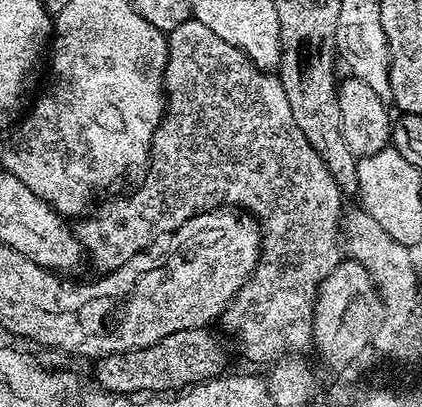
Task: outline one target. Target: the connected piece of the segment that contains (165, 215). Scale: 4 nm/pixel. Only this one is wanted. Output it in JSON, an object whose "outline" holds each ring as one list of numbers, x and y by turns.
{"outline":[[193,18,185,20,180,26,176,26,176,30,168,33,168,39,170,45,168,46,165,78,166,115,163,116,162,124,154,135,152,151,148,161,148,172,154,175,154,188,138,188,131,196,126,196,123,200,110,200,107,204,102,205,99,203,97,205,97,208,99,207,98,213,96,213,96,208,93,214,87,215,81,221,81,223,83,222,82,225,77,225,78,240,82,244,88,260,91,260,99,268,97,270,99,273,105,274,114,272,120,266,124,266,124,262,128,262,128,258,136,258,136,254,140,254,145,248,149,248,152,242,156,242,167,232,174,232,180,226,184,226,184,222,188,222,201,212,212,212,225,208,241,210,253,216,262,229,262,256,259,258,256,270,250,276,249,282,236,293,233,302,222,311,220,325,222,324,223,329,221,328,221,331,227,337,235,336,238,339,239,346,242,347,243,354,254,364,267,363,266,365,269,365,271,362,285,357,287,355,286,350,290,352,311,351,314,344,314,303,317,301,318,291,321,288,321,283,336,270,339,261,344,256,344,248,340,243,340,225,344,215,342,191,338,189,336,182,332,182,332,174,328,174,328,166,324,166,320,154,316,154,316,150,312,150,308,138,304,138,300,126,296,126,296,122,292,119,292,109,288,106,288,94,284,94,281,79,273,71,257,68,246,57,242,49,224,42,224,38,212,34,212,30,208,26,204,26,204,22]]}

